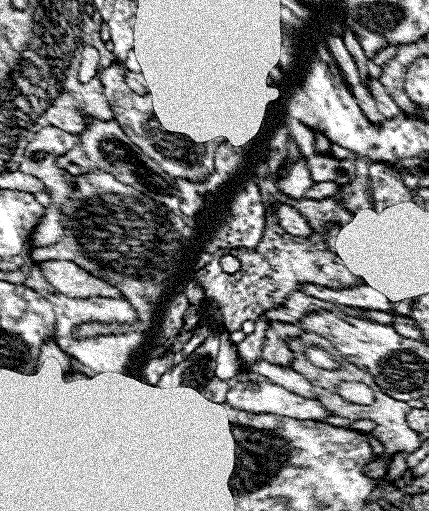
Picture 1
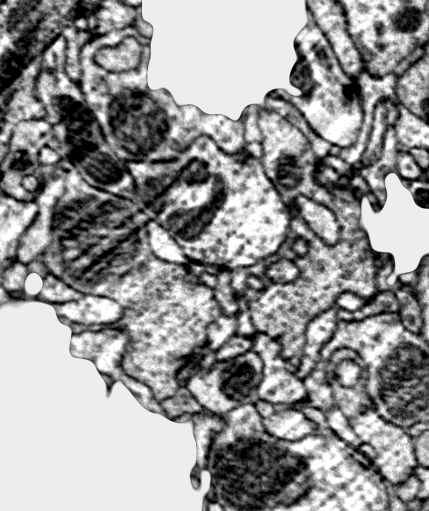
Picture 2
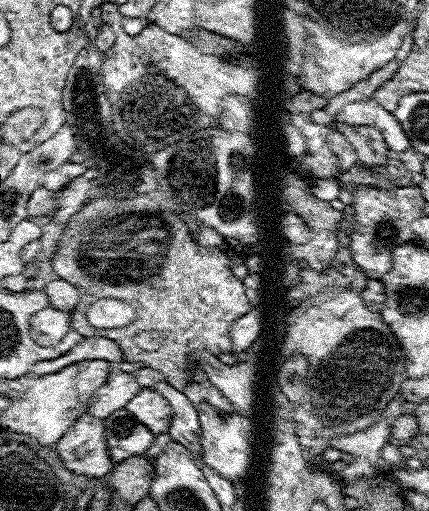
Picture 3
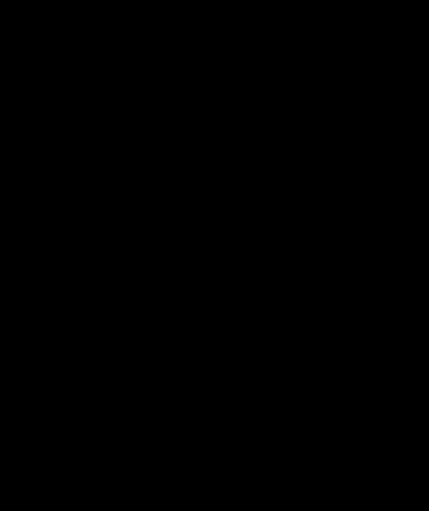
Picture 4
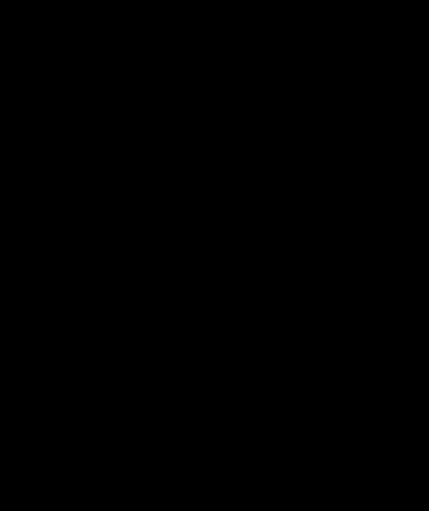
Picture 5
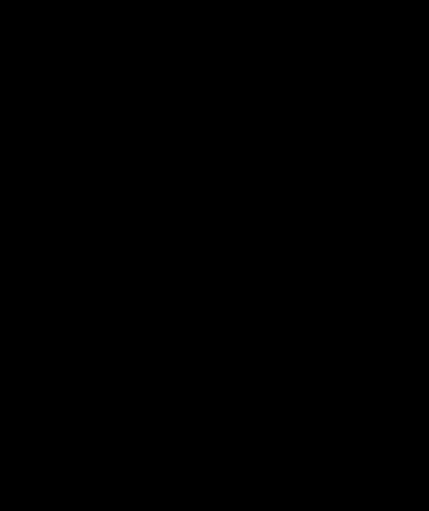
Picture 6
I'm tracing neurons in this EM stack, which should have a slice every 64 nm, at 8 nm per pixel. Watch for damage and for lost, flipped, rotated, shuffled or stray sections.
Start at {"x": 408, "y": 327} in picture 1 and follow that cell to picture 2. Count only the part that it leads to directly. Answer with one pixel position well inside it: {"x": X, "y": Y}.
{"x": 411, "y": 310}

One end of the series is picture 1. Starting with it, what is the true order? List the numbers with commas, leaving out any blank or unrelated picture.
1, 2, 3

